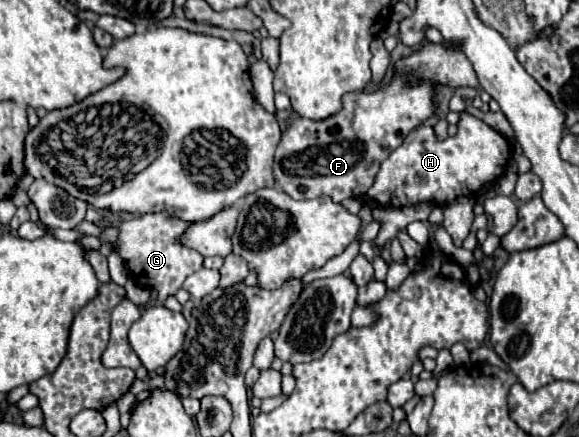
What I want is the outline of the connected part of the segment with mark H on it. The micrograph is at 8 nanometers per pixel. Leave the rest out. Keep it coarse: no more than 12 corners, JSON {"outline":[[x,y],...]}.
{"outline":[[459,115],[427,125],[381,163],[367,195],[385,207],[447,205],[497,181],[509,143]]}

